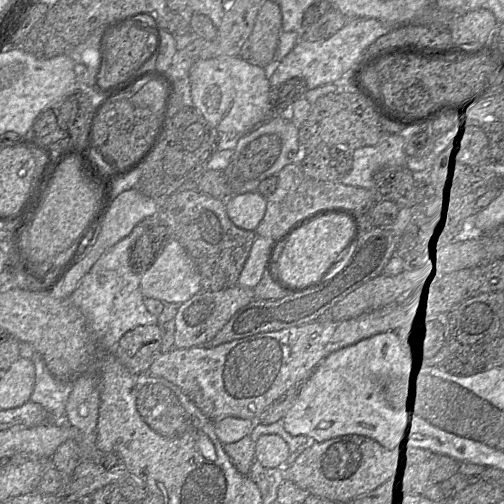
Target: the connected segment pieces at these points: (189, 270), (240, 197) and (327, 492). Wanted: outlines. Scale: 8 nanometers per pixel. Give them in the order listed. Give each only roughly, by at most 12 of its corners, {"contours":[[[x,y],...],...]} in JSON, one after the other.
{"contours":[[[170,240],[141,275],[145,298],[182,304],[202,291],[198,268]],[[259,191],[225,201],[229,218],[255,231],[267,209]],[[359,434],[310,441],[288,477],[350,503],[405,457]]]}

